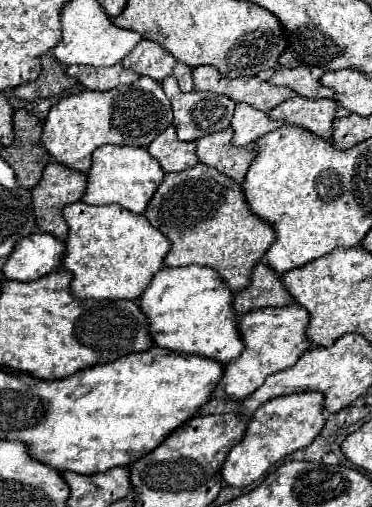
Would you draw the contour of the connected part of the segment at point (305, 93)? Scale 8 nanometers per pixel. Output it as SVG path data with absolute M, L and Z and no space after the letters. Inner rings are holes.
M296 67L296 69L278 69L270 81L272 85L286 85L292 91L296 91L302 97L310 99L322 99L322 97L334 97L334 89L324 87L318 79L312 77L308 67Z

